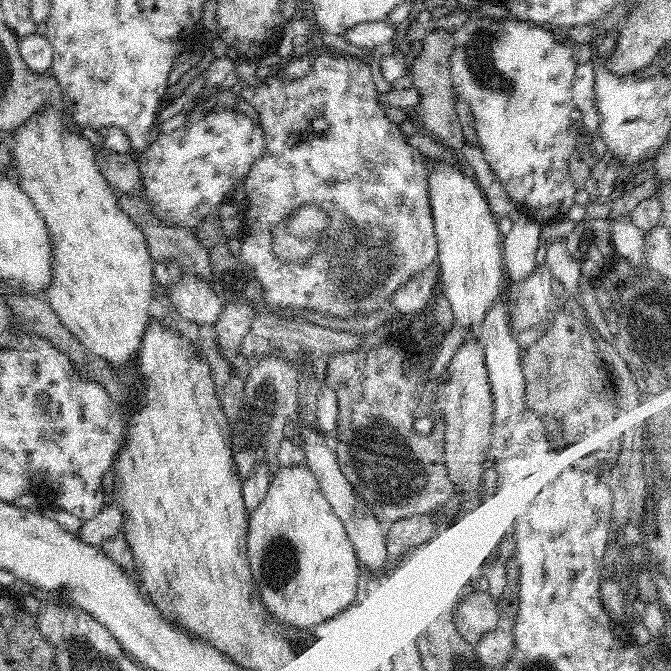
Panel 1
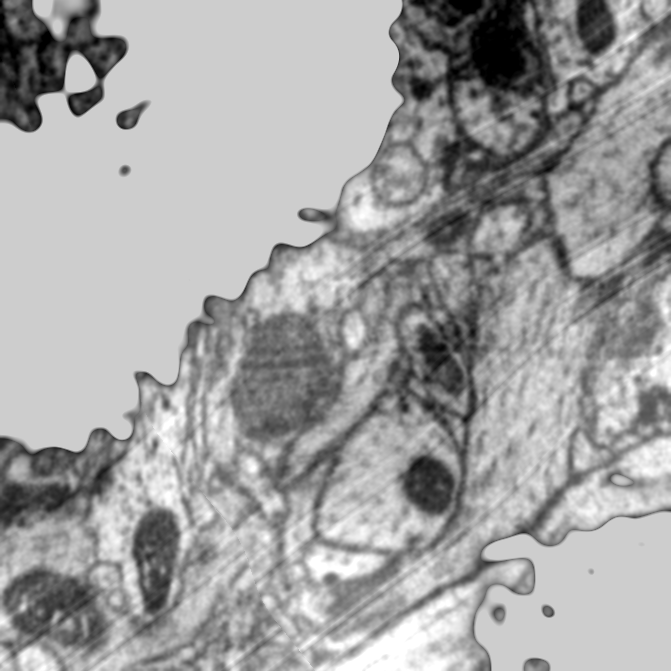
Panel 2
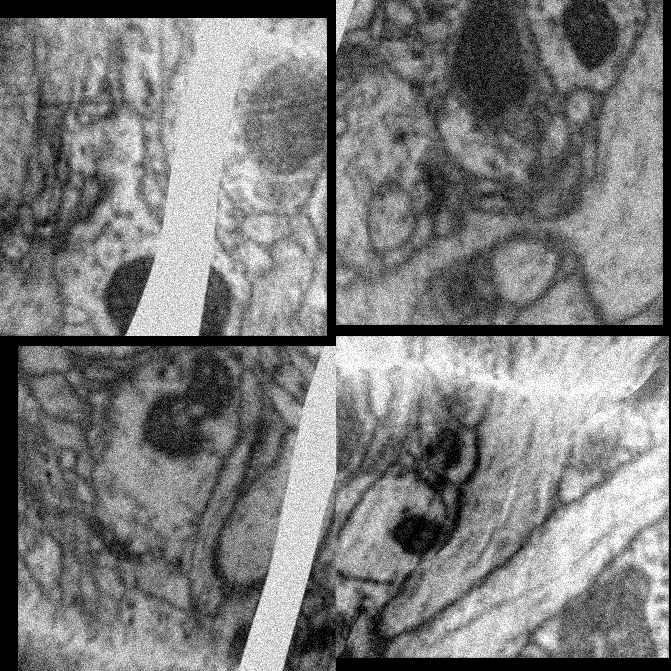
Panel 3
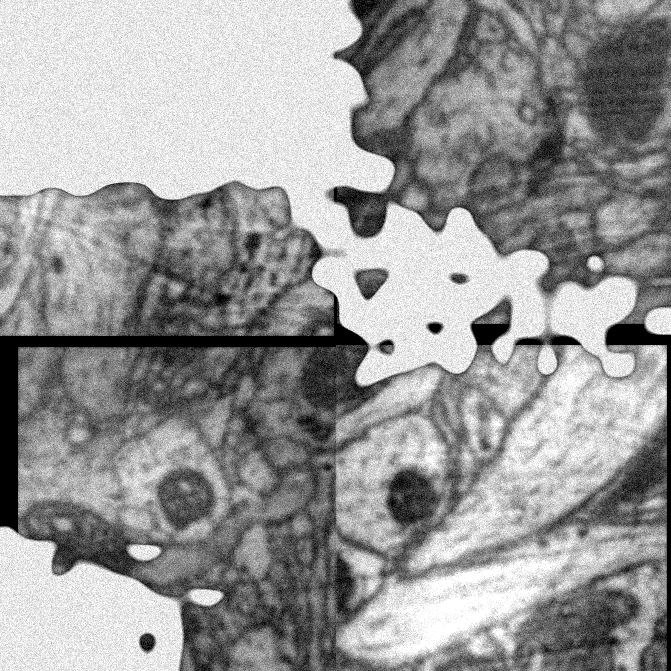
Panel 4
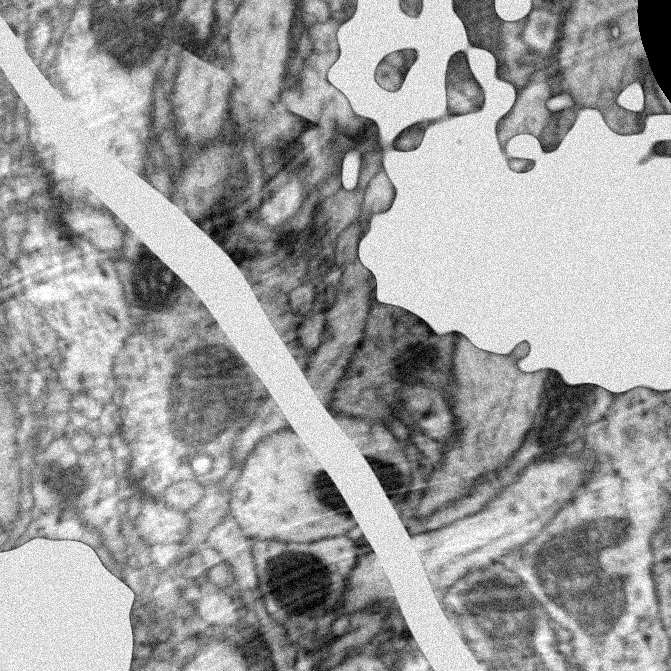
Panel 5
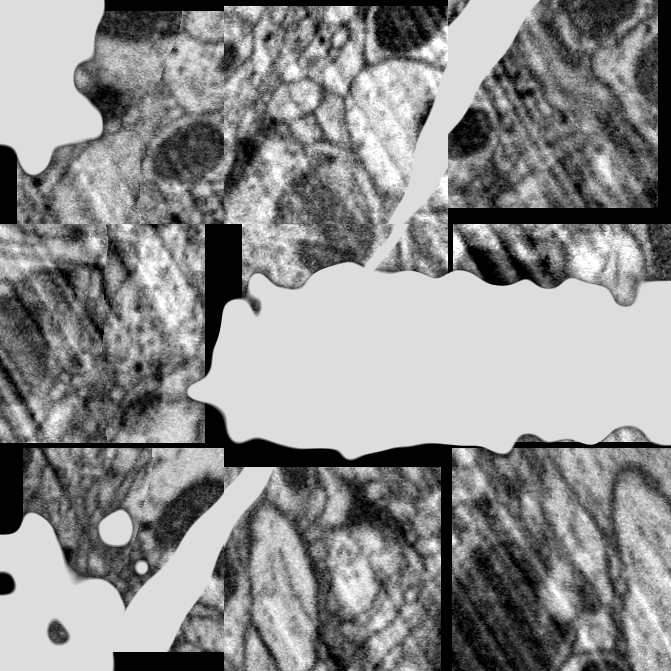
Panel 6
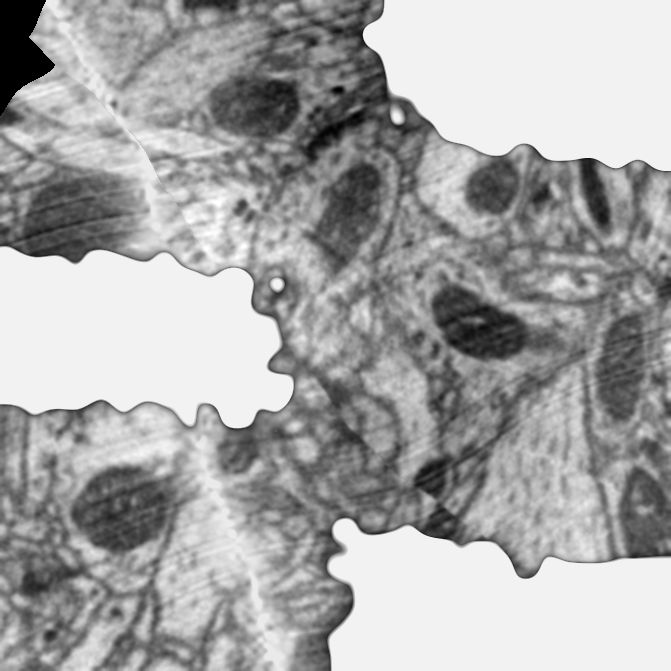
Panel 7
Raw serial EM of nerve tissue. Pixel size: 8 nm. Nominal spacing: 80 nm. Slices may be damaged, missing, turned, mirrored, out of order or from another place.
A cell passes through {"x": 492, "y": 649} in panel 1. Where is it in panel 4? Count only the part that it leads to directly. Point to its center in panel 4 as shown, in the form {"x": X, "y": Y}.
{"x": 254, "y": 473}

